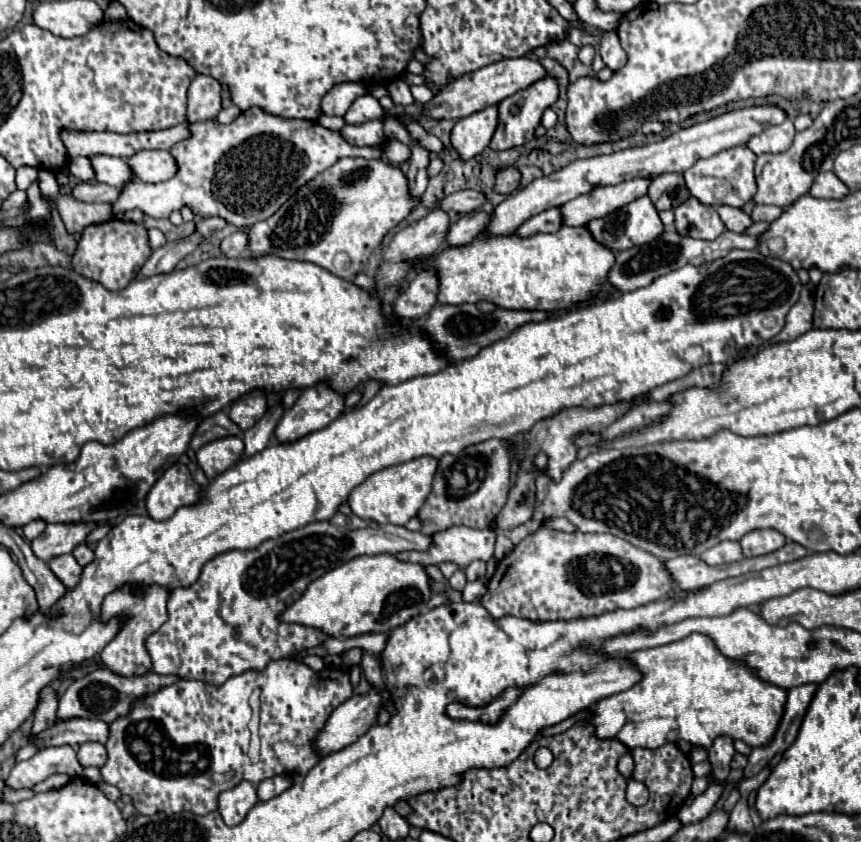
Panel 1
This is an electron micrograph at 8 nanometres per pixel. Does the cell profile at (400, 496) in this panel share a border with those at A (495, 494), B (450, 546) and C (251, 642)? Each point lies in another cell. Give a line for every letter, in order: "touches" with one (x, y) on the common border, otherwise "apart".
A: touches (431, 487)
B: apart
C: touches (377, 521)

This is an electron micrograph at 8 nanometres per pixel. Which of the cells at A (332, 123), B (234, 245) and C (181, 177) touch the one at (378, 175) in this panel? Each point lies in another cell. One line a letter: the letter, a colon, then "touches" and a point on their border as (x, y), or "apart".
A: apart
B: touches (248, 242)
C: touches (313, 178)

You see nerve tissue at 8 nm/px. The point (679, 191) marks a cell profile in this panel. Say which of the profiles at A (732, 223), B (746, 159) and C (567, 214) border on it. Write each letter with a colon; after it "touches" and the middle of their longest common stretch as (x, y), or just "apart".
A: apart
B: touches (685, 185)
C: touches (648, 186)

